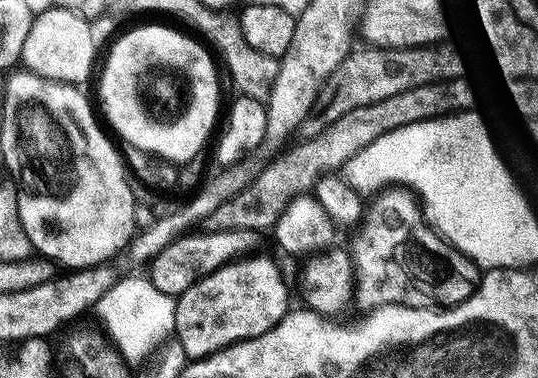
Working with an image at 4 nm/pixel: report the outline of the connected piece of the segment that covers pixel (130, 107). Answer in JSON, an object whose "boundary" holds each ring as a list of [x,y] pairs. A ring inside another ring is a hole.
{"boundary":[[[142,24],[139,28],[124,33],[111,46],[110,53],[106,56],[106,65],[102,68],[102,77],[98,80],[97,103],[100,105],[104,120],[106,115],[105,123],[112,132],[114,127],[113,135],[122,144],[131,144],[154,156],[173,160],[179,166],[184,166],[184,163],[192,159],[205,146],[206,139],[208,144],[220,120],[218,72],[214,69],[215,57],[201,39],[190,36],[185,36],[184,33],[177,32],[166,24]]]}

